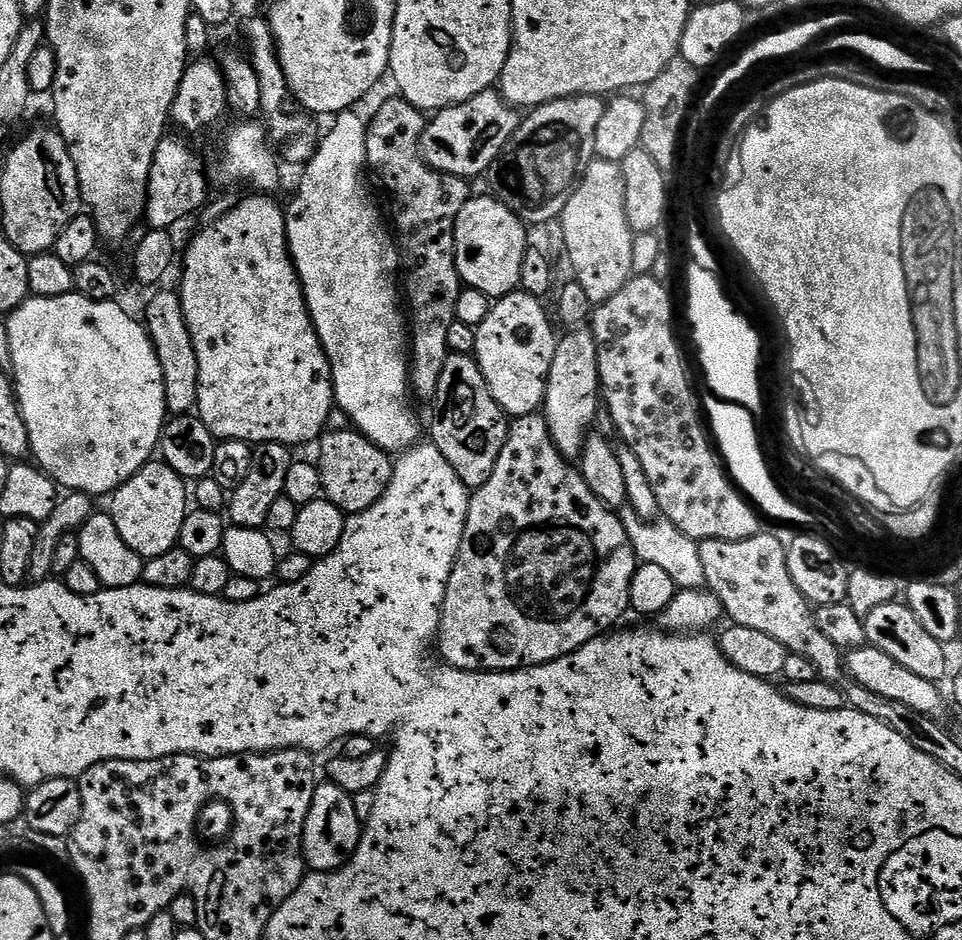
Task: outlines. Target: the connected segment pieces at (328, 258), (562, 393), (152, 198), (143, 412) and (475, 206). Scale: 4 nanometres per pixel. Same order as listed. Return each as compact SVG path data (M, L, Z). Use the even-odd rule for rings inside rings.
M349 110L341 112L331 121L332 129L325 134L324 138L317 143L316 152L311 160L303 165L304 177L300 180L300 189L296 197L289 204L286 204L286 234L288 235L288 255L296 266L296 272L300 276L300 284L304 287L304 300L308 303L308 313L312 315L312 325L316 327L316 333L320 339L320 345L324 347L324 353L328 355L328 361L332 367L332 395L335 407L341 408L348 416L349 421L354 425L355 431L361 432L366 439L378 445L383 452L389 454L403 454L421 439L420 424L408 405L410 400L410 328L406 323L406 312L402 307L402 288L396 285L396 271L401 271L402 261L398 251L397 241L393 233L384 225L380 217L380 208L372 201L368 193L368 184L364 181L366 173L366 120L359 116L359 111Z
M579 328L569 331L565 340L559 341L556 345L554 361L551 362L550 374L547 376L547 390L544 391L544 403L542 405L542 415L548 421L550 438L554 446L565 458L579 457L583 450L584 441L590 435L599 409L600 375L597 366L597 342L593 331L586 332L587 329Z
M161 140L150 166L148 201L144 204L143 219L152 230L172 230L179 220L191 212L199 213L209 203L208 180L200 169L200 160L180 140Z
M75 290L58 298L32 296L7 317L10 354L12 355L10 372L14 377L16 399L20 402L20 413L26 422L28 447L31 455L33 457L36 455L35 463L43 468L61 489L68 492L84 492L93 498L104 495L107 497L119 490L127 480L134 478L134 474L138 474L138 470L142 470L144 465L157 455L160 435L164 429L166 417L169 415L166 406L166 386L162 378L162 366L158 362L158 354L154 350L151 338L148 337L148 329L137 317L136 320L116 300L94 302L90 298L79 296Z
M491 194L473 195L462 206L454 226L454 254L461 281L489 298L509 296L520 288L522 258L530 247L529 229L511 210Z

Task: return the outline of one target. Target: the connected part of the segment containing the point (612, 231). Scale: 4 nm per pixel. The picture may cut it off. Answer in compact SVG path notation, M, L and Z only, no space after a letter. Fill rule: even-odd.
M599 158L588 161L578 183L571 189L564 212L558 218L559 224L564 248L568 251L568 264L576 275L573 276L575 283L586 290L586 298L590 298L593 306L614 298L634 275L630 266L634 233L626 222L624 179L617 161Z

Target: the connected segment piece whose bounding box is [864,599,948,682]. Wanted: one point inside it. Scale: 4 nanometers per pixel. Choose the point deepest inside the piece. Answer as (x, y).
(893, 629)

